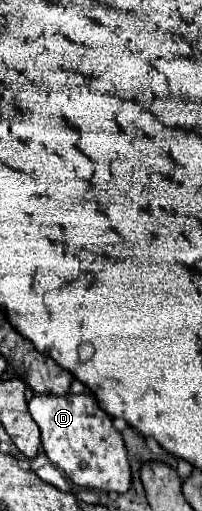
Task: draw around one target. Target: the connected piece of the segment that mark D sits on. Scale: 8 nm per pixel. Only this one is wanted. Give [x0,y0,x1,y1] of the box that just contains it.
[29,393,131,493]

